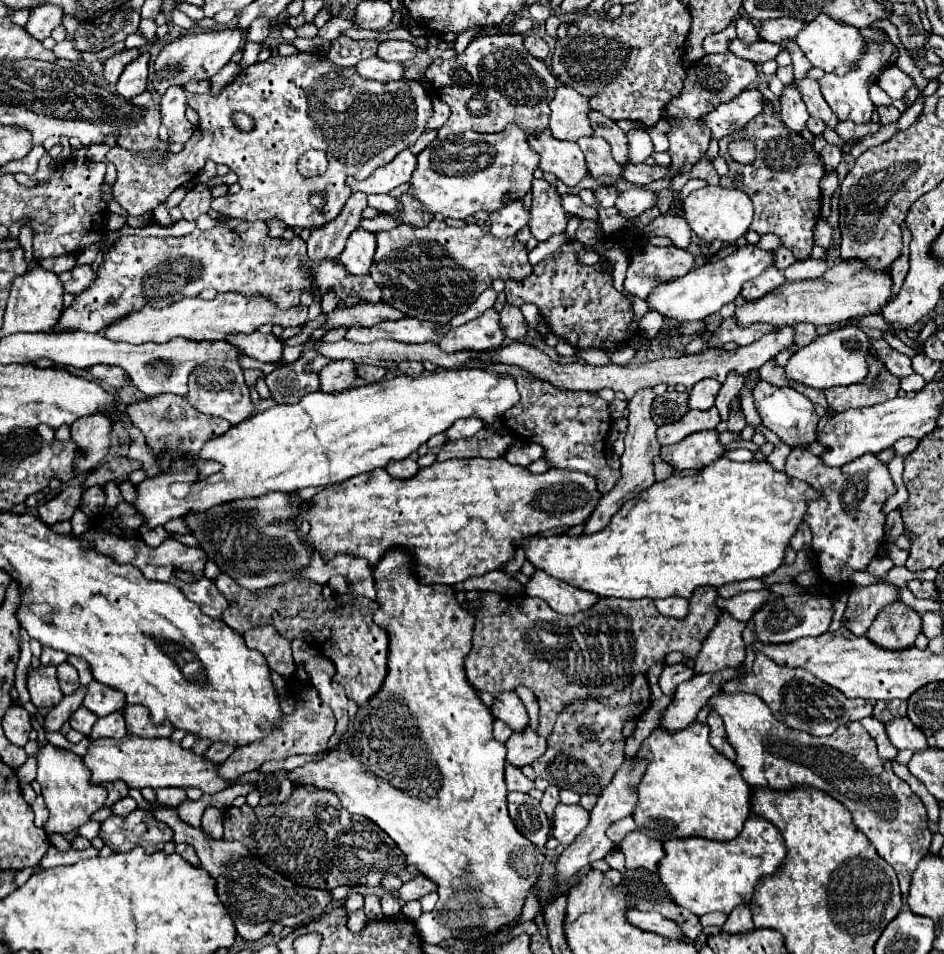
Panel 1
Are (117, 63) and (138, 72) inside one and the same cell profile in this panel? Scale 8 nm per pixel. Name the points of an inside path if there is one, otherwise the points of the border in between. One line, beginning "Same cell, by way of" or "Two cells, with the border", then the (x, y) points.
Two cells, with the border (115, 84), (118, 83), (124, 68), (127, 68), (127, 65), (131, 64), (132, 60), (136, 60), (140, 55), (143, 55), (147, 49)

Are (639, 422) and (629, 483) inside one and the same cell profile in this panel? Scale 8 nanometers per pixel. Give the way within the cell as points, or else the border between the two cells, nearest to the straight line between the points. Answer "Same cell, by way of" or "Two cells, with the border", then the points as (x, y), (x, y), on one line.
Same cell, by way of (635, 453)

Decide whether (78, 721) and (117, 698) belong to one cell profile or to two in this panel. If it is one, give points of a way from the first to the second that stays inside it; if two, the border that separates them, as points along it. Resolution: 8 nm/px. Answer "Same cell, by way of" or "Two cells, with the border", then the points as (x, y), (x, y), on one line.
Two cells, with the border (83, 705), (86, 708), (88, 708), (88, 710), (91, 710), (92, 712), (94, 712), (94, 714), (96, 714), (96, 716), (99, 717)

